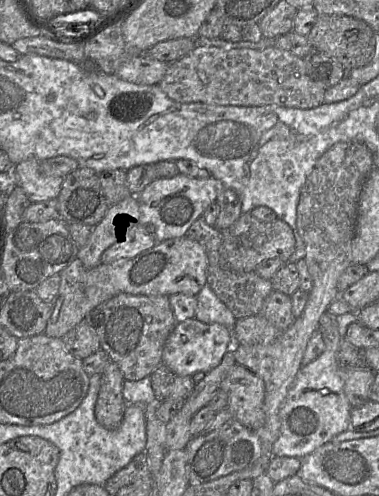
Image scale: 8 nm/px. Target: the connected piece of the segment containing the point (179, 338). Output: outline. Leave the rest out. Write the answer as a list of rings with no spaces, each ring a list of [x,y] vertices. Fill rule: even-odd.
[[[195,317],[176,324],[163,350],[163,364],[180,376],[193,376],[197,372],[209,372],[222,361],[234,344],[234,333],[218,323],[204,323]]]

